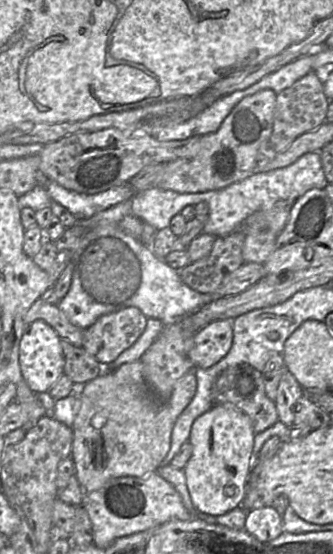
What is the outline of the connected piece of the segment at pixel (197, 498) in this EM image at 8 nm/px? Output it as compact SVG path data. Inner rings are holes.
M215 404L192 424L192 454L183 469L188 491L197 512L220 516L242 506L254 463L255 432L250 418L230 405Z

